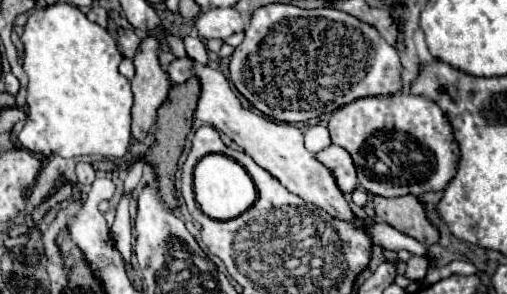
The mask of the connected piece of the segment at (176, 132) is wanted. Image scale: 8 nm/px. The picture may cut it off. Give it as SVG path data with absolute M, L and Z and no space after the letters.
M195 77L187 79L187 83L181 83L181 85L173 85L169 95L167 95L167 101L159 107L157 111L157 123L155 123L155 143L149 147L149 151L145 153L145 159L149 165L153 165L155 173L157 173L157 183L159 183L159 191L161 191L161 199L165 201L165 205L169 209L177 209L179 207L179 201L177 201L177 195L175 195L175 185L173 185L173 179L175 179L175 171L177 171L177 159L183 151L183 143L185 143L185 137L187 133L191 131L191 123L193 123L193 113L195 113L195 107L197 107L197 97L199 97L199 81Z

